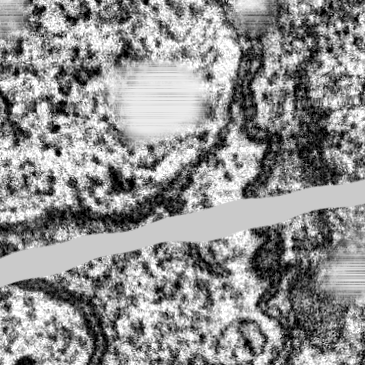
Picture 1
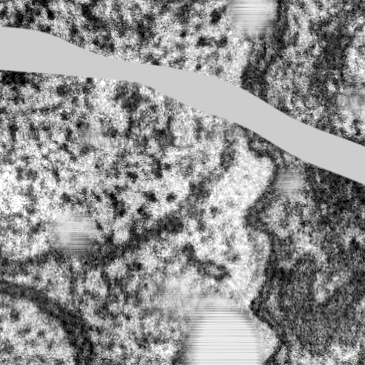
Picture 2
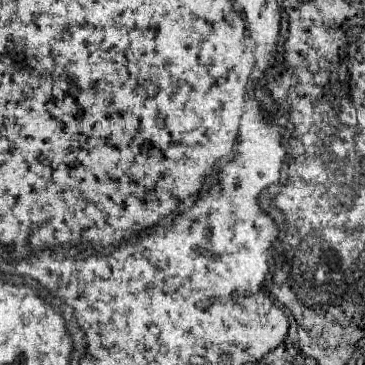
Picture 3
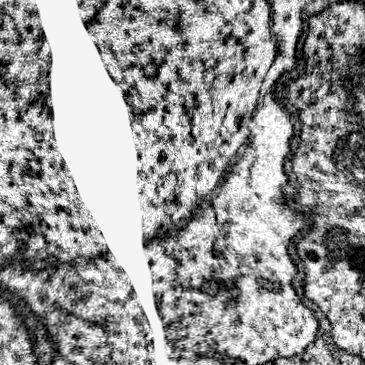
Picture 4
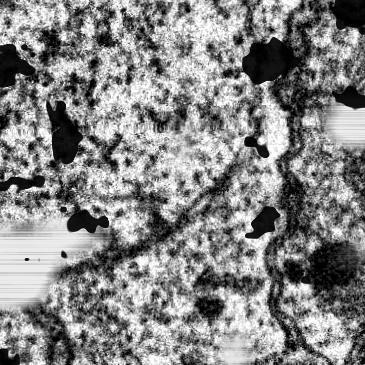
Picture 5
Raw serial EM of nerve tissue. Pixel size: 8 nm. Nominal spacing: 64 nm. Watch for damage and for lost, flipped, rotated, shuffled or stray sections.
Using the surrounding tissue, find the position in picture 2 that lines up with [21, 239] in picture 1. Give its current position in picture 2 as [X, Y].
[21, 270]

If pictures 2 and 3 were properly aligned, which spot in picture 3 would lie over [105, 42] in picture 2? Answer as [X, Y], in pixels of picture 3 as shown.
[103, 49]

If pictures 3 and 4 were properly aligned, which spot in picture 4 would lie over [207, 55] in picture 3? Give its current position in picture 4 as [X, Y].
[233, 50]

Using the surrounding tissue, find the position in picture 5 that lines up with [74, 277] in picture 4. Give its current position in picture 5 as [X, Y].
[85, 275]

